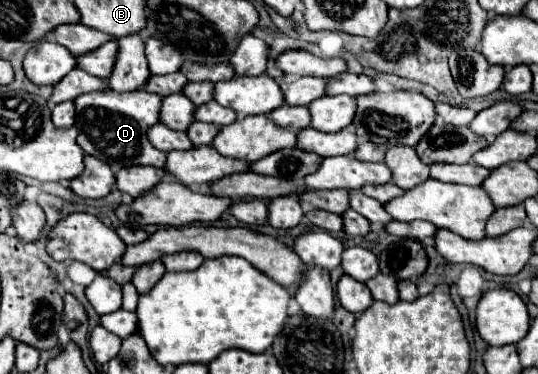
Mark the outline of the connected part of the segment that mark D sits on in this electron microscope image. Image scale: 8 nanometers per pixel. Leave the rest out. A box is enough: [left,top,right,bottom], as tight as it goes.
[75,89,165,171]

